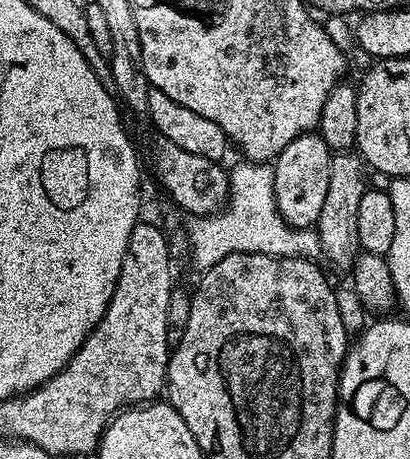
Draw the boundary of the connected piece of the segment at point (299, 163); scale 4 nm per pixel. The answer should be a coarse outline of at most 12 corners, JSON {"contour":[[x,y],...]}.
{"contour":[[319,133],[274,159],[276,211],[306,230],[322,216],[333,151]]}

